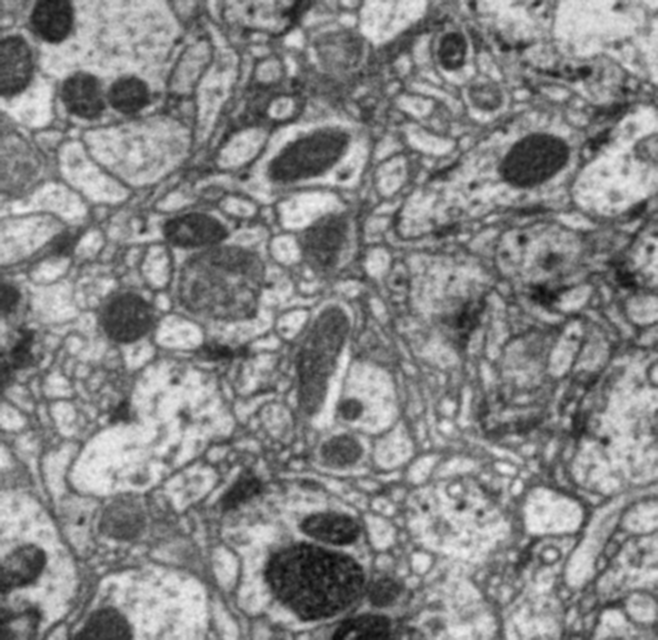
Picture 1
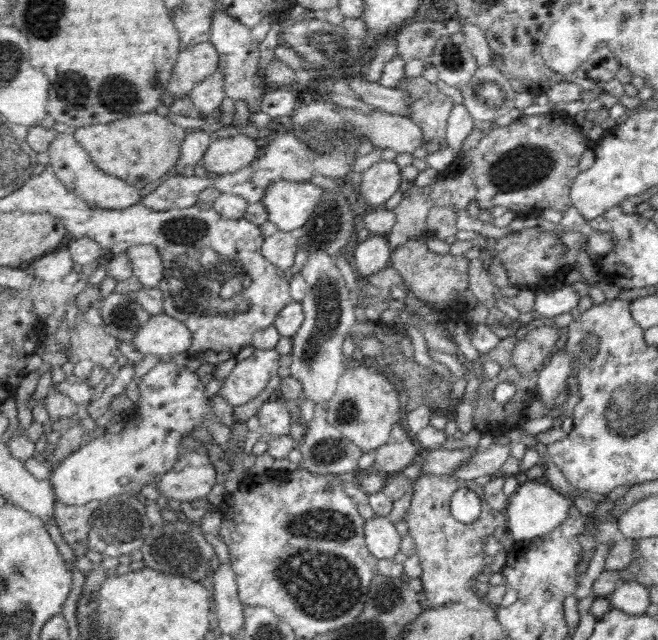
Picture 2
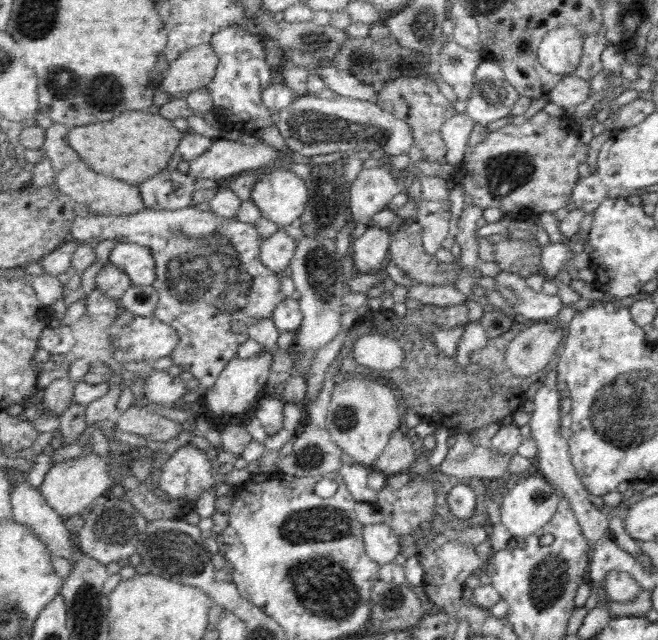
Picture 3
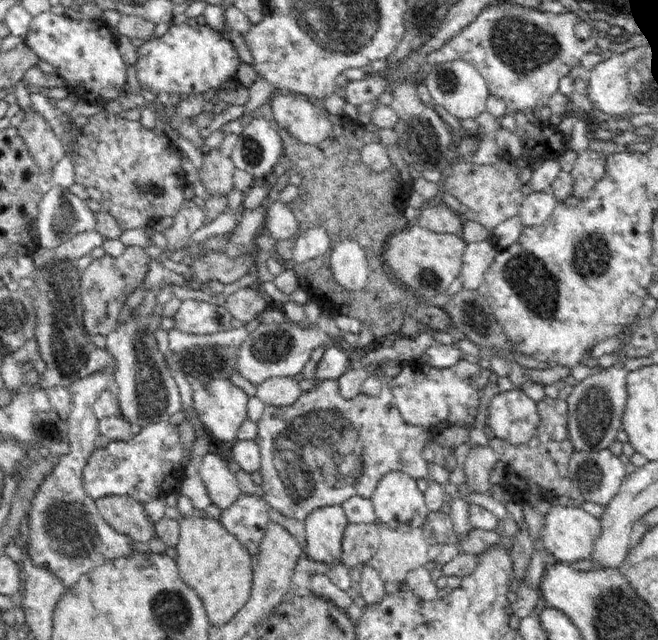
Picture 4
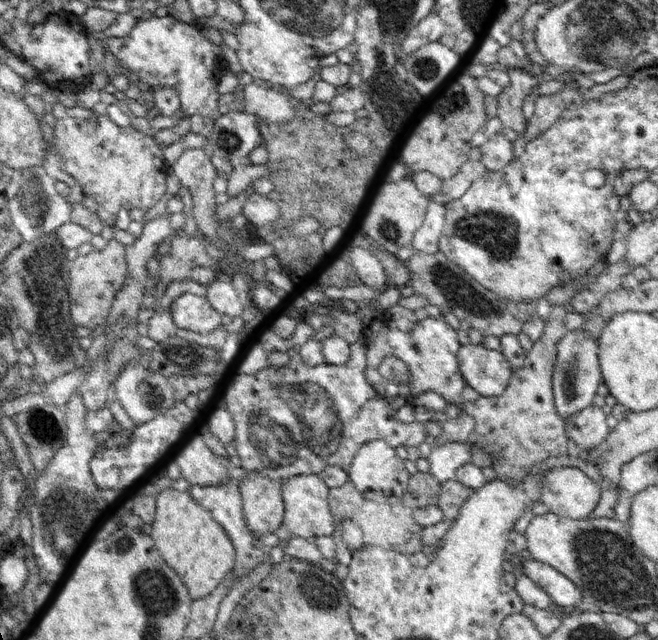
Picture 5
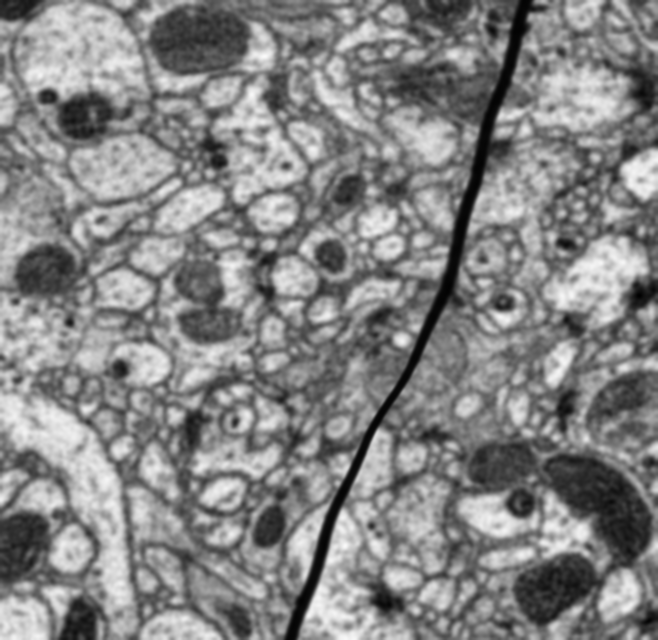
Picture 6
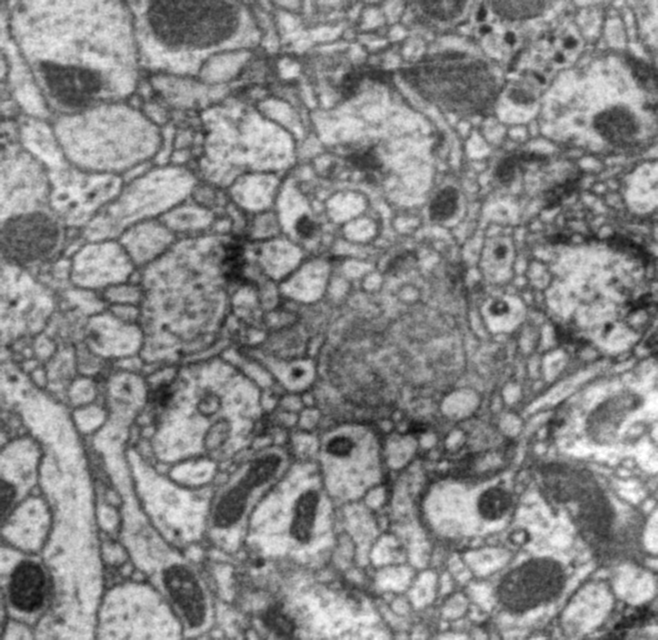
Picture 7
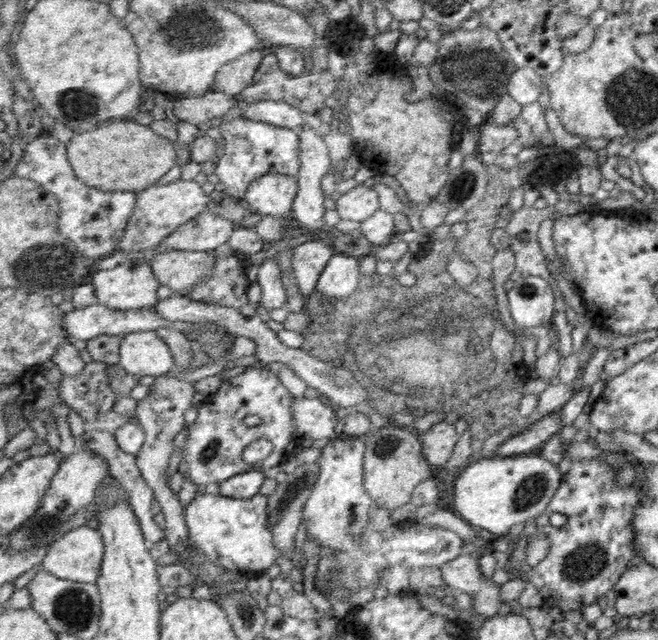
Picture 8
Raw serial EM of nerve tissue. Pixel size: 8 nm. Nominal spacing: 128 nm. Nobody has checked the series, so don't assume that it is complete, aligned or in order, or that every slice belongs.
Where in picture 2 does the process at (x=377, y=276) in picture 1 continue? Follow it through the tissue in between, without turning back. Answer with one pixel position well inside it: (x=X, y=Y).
(x=373, y=255)

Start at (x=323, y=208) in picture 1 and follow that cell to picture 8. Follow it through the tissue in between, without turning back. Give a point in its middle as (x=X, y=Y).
(x=273, y=194)

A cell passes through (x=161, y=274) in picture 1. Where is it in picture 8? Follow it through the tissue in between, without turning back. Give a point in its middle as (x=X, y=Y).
(x=132, y=286)

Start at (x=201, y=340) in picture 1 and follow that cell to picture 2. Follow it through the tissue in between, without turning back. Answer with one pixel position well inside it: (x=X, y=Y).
(x=163, y=335)

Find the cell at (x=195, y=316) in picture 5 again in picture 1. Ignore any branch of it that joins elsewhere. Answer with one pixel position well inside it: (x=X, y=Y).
(x=391, y=176)

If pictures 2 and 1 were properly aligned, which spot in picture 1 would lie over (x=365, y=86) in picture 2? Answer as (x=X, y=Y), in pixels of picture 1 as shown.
(x=365, y=86)

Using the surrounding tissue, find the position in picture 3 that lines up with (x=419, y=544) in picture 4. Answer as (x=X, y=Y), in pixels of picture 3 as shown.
(x=89, y=348)

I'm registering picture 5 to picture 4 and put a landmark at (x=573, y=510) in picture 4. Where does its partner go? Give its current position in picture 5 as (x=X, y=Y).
(x=557, y=462)

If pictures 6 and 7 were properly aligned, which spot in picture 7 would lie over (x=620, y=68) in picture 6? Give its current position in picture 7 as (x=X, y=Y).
(x=635, y=78)

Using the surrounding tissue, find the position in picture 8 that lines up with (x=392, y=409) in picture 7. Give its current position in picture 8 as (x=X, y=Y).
(x=433, y=402)

